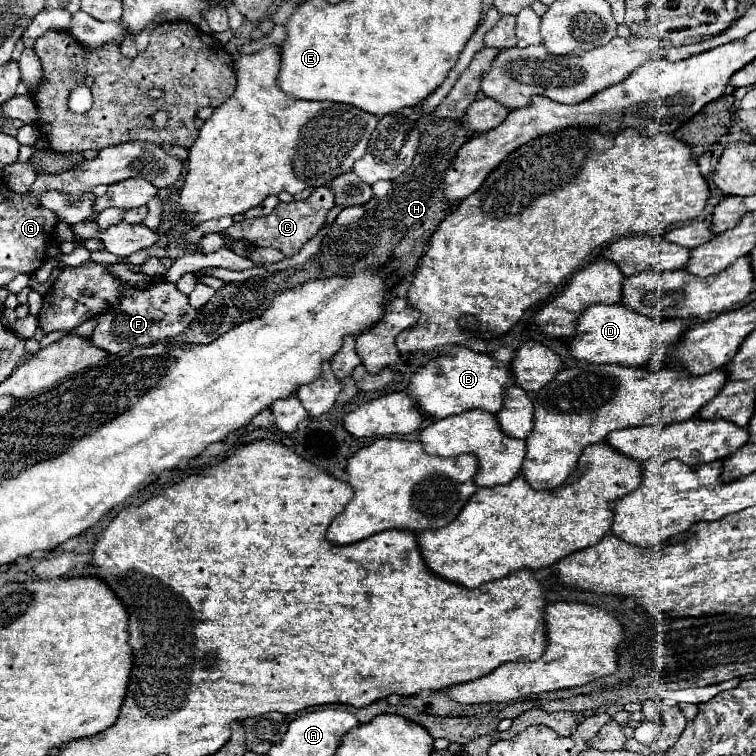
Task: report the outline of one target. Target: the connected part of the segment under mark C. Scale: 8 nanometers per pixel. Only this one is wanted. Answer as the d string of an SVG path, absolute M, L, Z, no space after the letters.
M327 186L313 190L313 194L307 200L293 200L293 202L279 202L277 208L269 216L259 216L259 218L249 218L243 222L233 222L231 228L227 228L223 234L227 236L227 246L233 240L249 240L257 246L273 246L281 250L285 256L297 254L305 242L309 242L325 224L327 212L335 206L333 194Z

